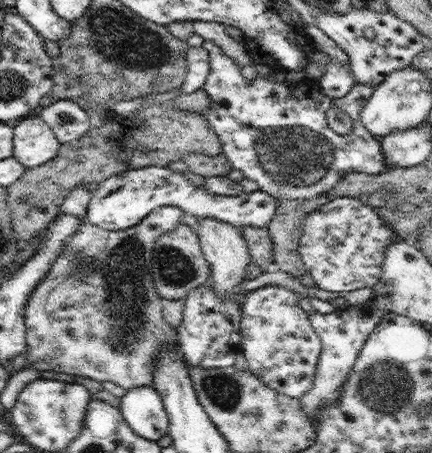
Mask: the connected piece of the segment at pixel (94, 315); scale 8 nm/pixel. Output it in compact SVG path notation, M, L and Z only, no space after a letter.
M162 206L126 230L102 229L90 221L80 225L78 233L62 247L45 279L30 294L24 314L27 353L23 368L65 372L101 383L110 381L124 390L153 386L159 350L163 346L177 346L177 332L162 316L165 302L157 293L152 278L151 253L156 240L177 228L183 216L183 211L176 206Z

